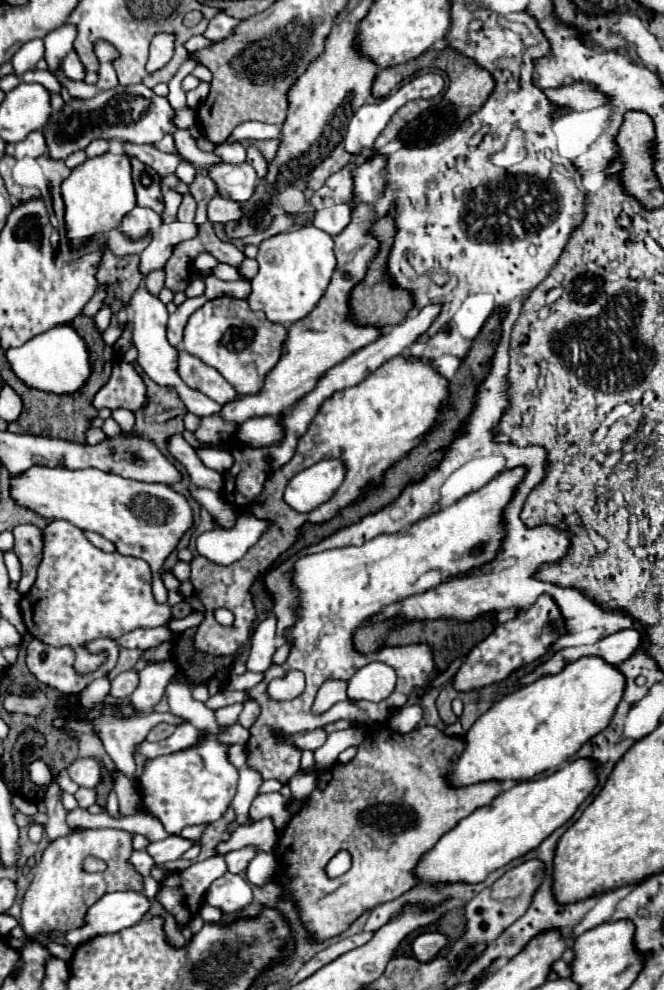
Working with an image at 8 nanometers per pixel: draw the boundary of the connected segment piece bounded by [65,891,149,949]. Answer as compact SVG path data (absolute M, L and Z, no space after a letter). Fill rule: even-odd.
M135 891L125 893L107 893L85 915L85 925L65 933L65 941L77 949L85 941L91 941L99 935L117 933L127 929L143 919L149 909L149 901Z

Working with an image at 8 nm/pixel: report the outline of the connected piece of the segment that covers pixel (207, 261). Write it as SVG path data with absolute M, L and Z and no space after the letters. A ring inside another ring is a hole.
M201 253L201 255L197 255L197 259L195 259L195 267L201 269L203 273L209 273L209 269L215 267L215 265L217 265L217 259L215 259L213 255L209 255L209 253Z

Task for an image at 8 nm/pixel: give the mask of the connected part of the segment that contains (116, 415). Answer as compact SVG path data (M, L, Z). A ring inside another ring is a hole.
M115 409L111 417L113 417L113 419L119 423L119 427L121 427L121 433L123 433L125 437L131 437L131 435L135 433L135 429L133 429L135 415L133 415L131 411L127 411L127 409Z

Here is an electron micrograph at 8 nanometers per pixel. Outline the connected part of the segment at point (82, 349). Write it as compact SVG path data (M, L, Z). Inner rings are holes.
M67 325L53 327L49 329L49 333L41 333L33 337L33 341L27 341L21 347L7 349L5 355L7 355L7 361L11 363L11 369L25 385L47 393L61 393L61 395L73 393L81 389L91 375L87 345L83 337L79 337L77 331Z

